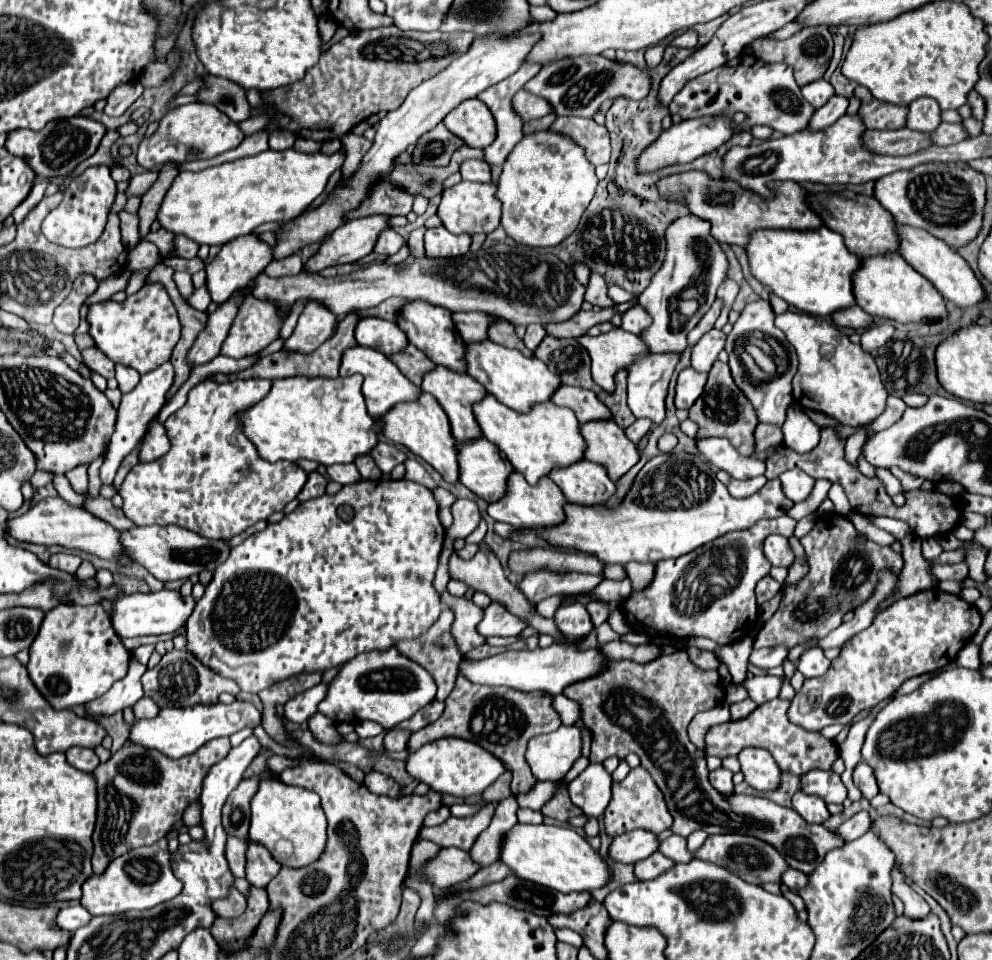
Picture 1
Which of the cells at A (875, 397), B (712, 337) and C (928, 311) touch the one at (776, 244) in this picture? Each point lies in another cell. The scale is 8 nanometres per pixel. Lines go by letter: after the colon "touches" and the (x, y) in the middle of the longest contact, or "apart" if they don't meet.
A: touches (810, 313)
B: apart
C: touches (853, 283)

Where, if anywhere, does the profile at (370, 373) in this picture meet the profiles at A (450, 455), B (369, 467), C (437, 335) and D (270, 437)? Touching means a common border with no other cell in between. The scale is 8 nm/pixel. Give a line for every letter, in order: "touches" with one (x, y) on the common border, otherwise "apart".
A: touches (396, 405)
B: apart
C: apart
D: touches (363, 397)

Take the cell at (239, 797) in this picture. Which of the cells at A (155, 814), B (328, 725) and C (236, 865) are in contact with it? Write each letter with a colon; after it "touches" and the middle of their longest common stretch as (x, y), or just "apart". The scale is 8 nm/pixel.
A: apart
B: apart
C: touches (237, 837)

